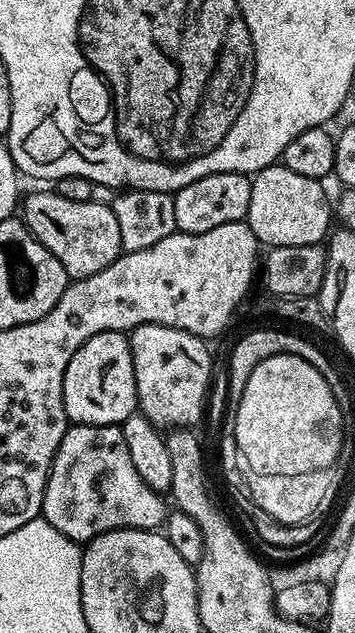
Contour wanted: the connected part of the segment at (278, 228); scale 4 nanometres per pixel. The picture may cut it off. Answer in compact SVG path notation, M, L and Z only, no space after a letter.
M277 162L263 168L261 172L252 176L252 189L250 190L250 210L246 223L256 235L257 241L268 248L278 246L310 246L320 244L329 235L328 223L333 223L334 212L330 207L330 196L324 193L325 185L314 178L306 178L302 174L294 174L283 162Z

